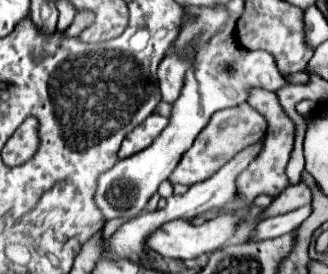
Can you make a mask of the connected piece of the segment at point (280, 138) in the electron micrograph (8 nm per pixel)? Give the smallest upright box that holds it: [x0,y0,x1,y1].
[219,88,293,212]

